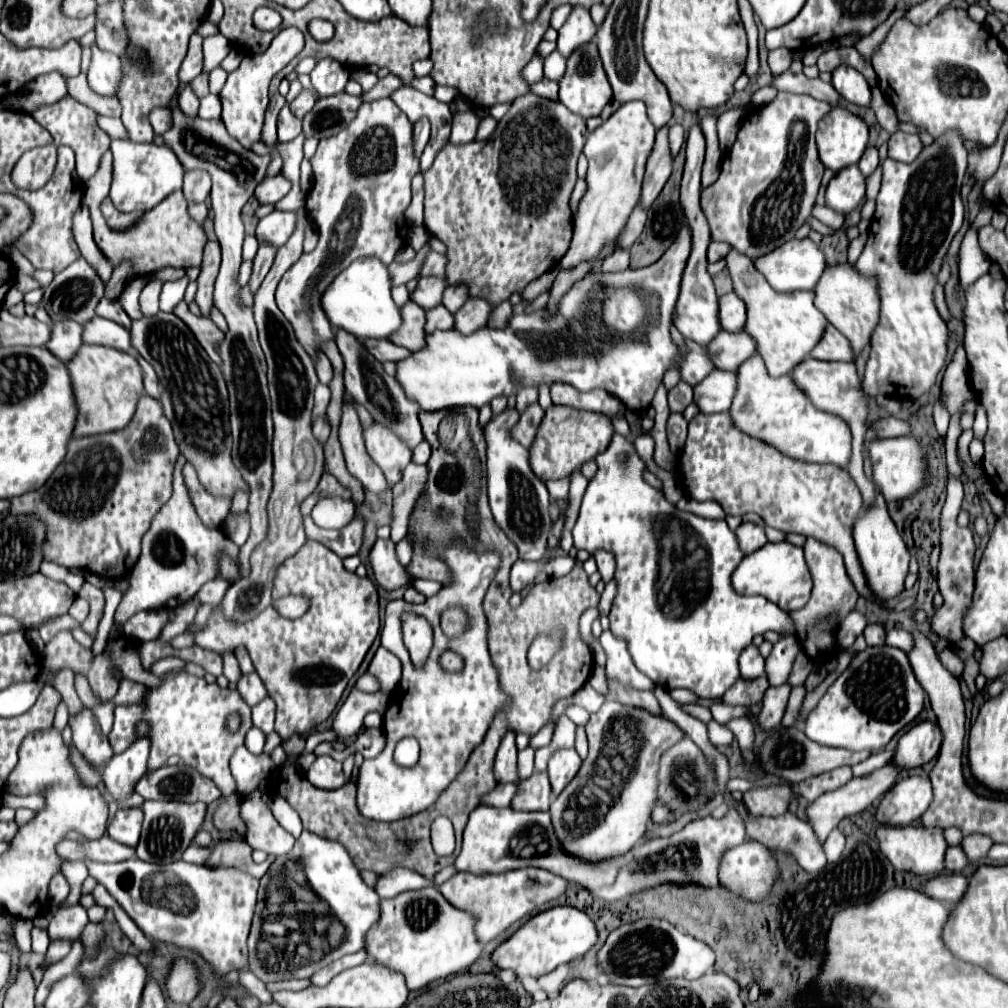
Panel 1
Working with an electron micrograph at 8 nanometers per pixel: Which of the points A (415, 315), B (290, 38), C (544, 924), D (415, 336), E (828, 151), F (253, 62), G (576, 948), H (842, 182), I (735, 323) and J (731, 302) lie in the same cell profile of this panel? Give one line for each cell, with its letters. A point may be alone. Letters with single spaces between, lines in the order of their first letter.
A D
B F
C G
E
H
I J

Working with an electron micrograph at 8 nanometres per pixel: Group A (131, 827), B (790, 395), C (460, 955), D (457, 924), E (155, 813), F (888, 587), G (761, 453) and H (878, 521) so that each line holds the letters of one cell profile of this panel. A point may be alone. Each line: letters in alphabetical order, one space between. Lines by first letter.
A
B
C D
E
F H
G

